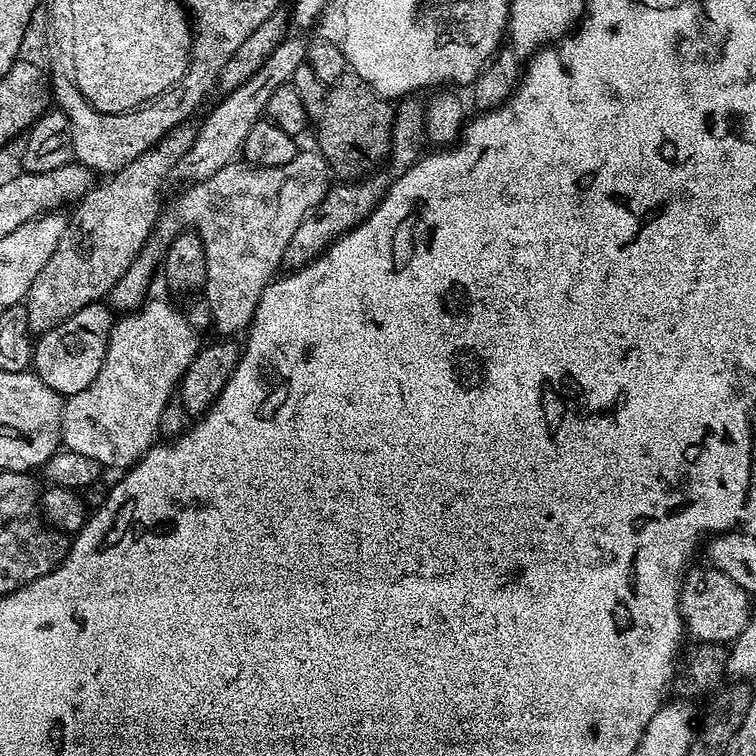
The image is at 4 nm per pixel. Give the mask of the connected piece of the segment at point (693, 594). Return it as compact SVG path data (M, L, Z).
M693 567L684 577L680 589L680 613L684 619L689 637L697 636L697 641L713 646L731 645L746 630L750 619L748 613L749 592L738 586L733 579L720 573L716 568Z

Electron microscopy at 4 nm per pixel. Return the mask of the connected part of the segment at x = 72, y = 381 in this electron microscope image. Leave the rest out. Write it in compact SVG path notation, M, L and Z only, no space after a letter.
M97 302L87 304L78 310L78 314L70 314L62 326L54 326L54 330L39 333L32 349L31 363L36 376L42 378L42 382L46 382L46 386L50 386L50 390L62 398L86 390L86 386L90 386L102 368L113 323L113 309L107 303Z

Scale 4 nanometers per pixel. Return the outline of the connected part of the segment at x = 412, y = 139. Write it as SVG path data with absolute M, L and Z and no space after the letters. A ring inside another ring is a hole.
M404 98L399 101L392 118L392 150L379 170L365 175L355 182L336 182L329 187L328 193L315 210L308 213L307 218L294 230L294 238L290 238L286 246L283 267L288 270L305 268L311 260L324 255L339 236L345 236L352 228L357 228L372 211L380 204L388 187L395 182L410 166L415 164L422 155L420 143L425 143L424 114L426 111L419 99ZM381 171L381 172L380 172ZM376 172L376 173L375 173ZM373 175L373 176L372 176Z

